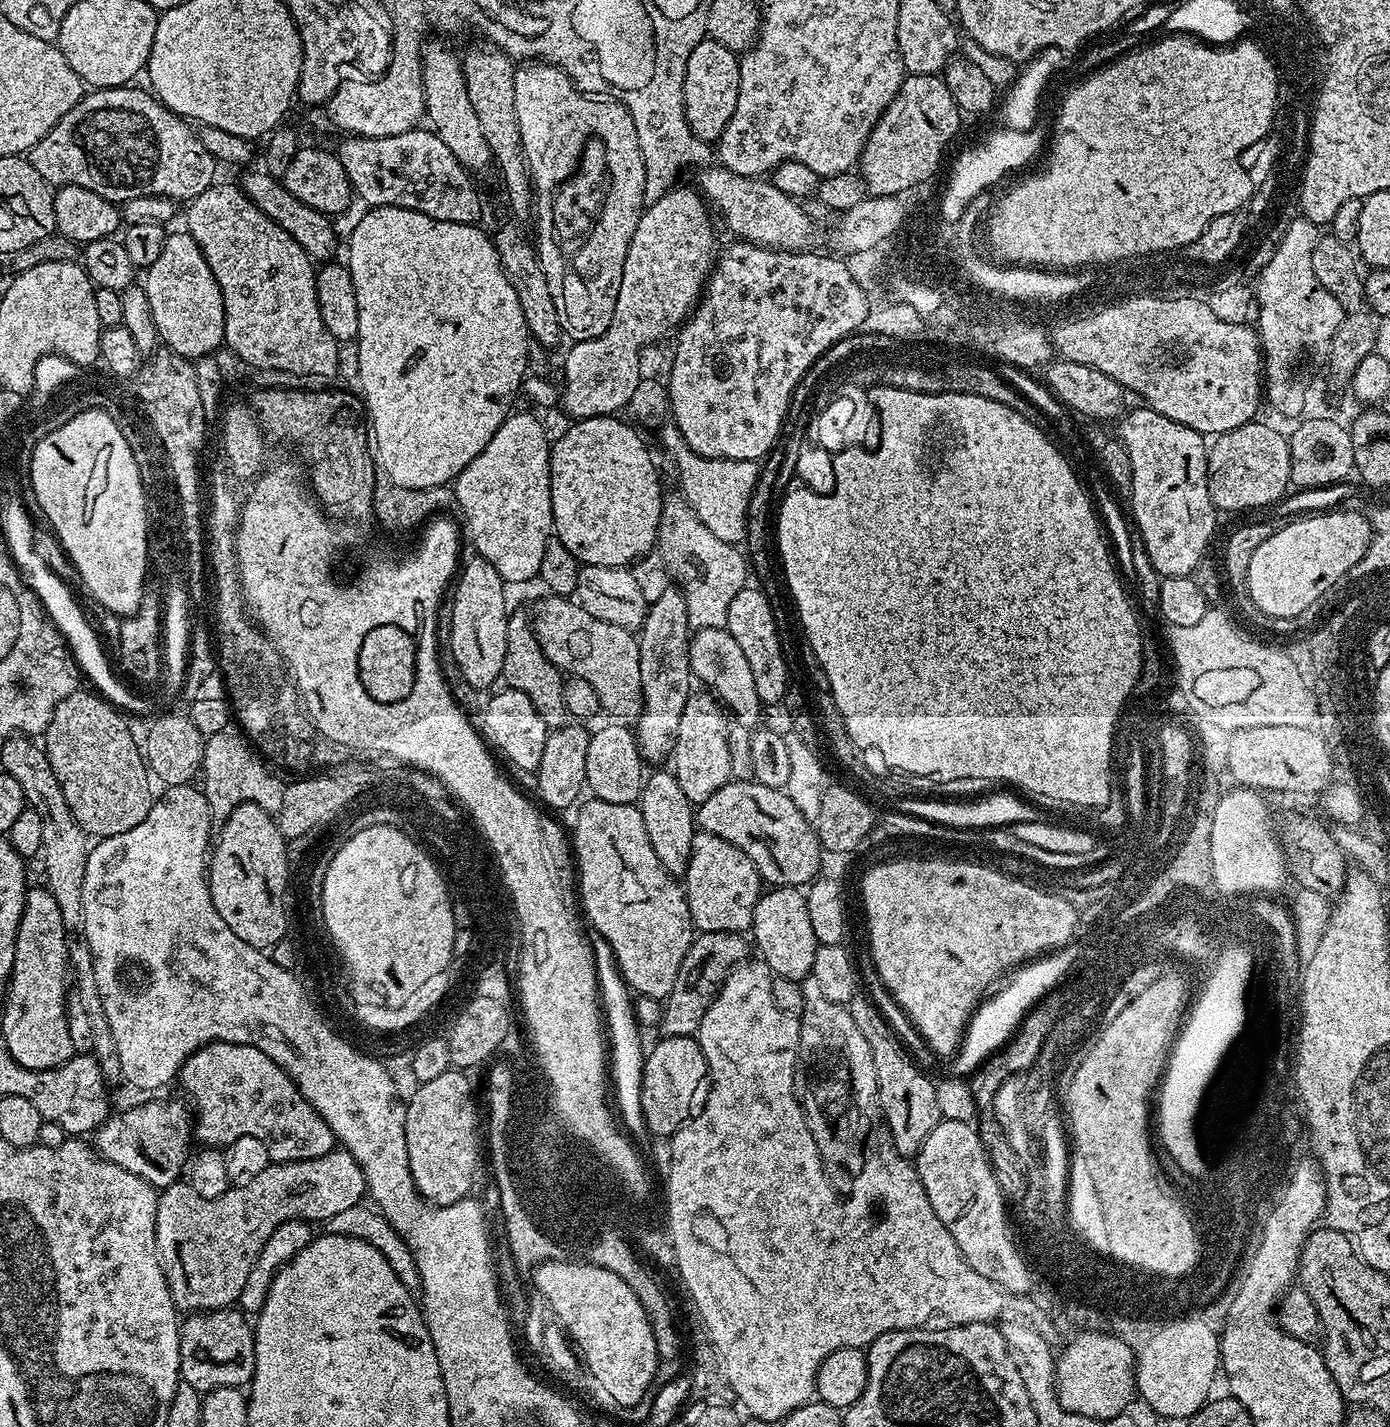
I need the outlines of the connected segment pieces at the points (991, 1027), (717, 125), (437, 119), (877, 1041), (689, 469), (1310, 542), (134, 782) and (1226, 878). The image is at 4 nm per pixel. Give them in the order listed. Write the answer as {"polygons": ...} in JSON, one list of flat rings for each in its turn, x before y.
{"polygons":[[[1057,955,1044,960,1035,959,1017,969,1011,975,1012,980,994,996,989,995,981,1001,966,1029,968,1037,961,1051,961,1054,963,1053,962,1066,958,1068,959,1073,964,1076,973,1075,988,1057,998,1052,1011,1039,1021,1021,1034,1007,1035,1002,1049,995,1068,976,1067,972,1070,970,1072,972,1077,964,1074,958,1063,961]],[[705,38,690,50,690,58,686,58,684,109,686,122,699,140,715,142,720,139,722,130,726,130,726,122,730,122,734,106,738,106,739,77,740,56,722,46,722,42]],[[429,43,423,49,422,86,424,87,424,116,430,128,450,148,454,158,469,174,484,172,493,167,490,146,482,135,482,126,470,106,470,94,466,94,464,66,444,44]],[[857,994,847,1008,873,1050,880,1086,880,1111,892,1144,900,1156,915,1158,922,1150,926,1138,930,1138,930,1130,934,1130,934,1126,938,1126,942,1119,938,1110,936,1085,923,1076,925,1073,906,1051,892,1025,885,1020,867,995]],[[680,446,676,452,676,472,680,475,680,488,684,500,696,512,697,518,722,542,739,545,748,534,748,507,752,492,756,489,756,480,760,476,761,465,755,460,711,460]],[[1340,511,1304,514,1289,519,1285,528,1273,530,1270,538,1254,550,1254,558,1250,558,1247,599,1269,608,1274,619,1291,620,1308,610,1327,584,1334,585,1338,570,1353,565,1354,554,1367,548,1372,538,1372,527,1363,511]],[[78,690,70,694,70,698,58,702,48,728,42,734,42,747,54,770,54,778,58,778,58,786,62,786,62,794,66,794,66,806,70,806,70,814,74,814,80,829,92,838,126,834,126,830,134,830,152,809,154,795,150,769,141,745,132,737,124,721,125,713,95,691,84,691]],[[1239,786,1233,787,1233,792,1226,791,1219,797,1220,808,1216,811,1216,836,1212,836,1212,844,1216,844,1216,866,1215,876,1218,881,1218,886,1222,888,1229,888,1229,890,1240,890,1241,892,1258,892,1261,894,1280,894,1284,888,1284,883,1290,880,1290,869,1286,863,1284,849,1281,841,1278,839,1278,832,1272,829,1272,816,1268,813,1268,804,1263,795,1254,788,1242,788]]]}

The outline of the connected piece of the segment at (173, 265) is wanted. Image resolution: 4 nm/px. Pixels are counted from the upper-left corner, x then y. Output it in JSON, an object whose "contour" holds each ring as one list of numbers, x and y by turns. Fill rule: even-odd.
{"contour":[[186,230,165,235,162,254,146,269,142,276,142,287,146,290,146,298,150,298,150,314,154,314,154,326,158,326,160,344,169,348,174,354,190,360,201,360,219,351,224,344,226,321,222,290,194,238]]}

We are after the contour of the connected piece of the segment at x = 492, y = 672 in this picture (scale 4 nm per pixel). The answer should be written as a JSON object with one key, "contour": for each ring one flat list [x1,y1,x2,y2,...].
{"contour":[[473,555,471,559,463,561,451,593,452,621,448,624,448,644,452,647,452,660,461,678,472,688,488,688,501,679,504,671,510,607,504,597,506,585,498,570,481,556]]}

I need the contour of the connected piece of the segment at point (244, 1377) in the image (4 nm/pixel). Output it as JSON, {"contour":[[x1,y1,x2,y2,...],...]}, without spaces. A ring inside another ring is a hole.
{"contour":[[235,1307,189,1315,180,1325,180,1379,183,1383,194,1386,202,1394,219,1388,244,1388,251,1385,255,1345,256,1333,249,1317]]}

